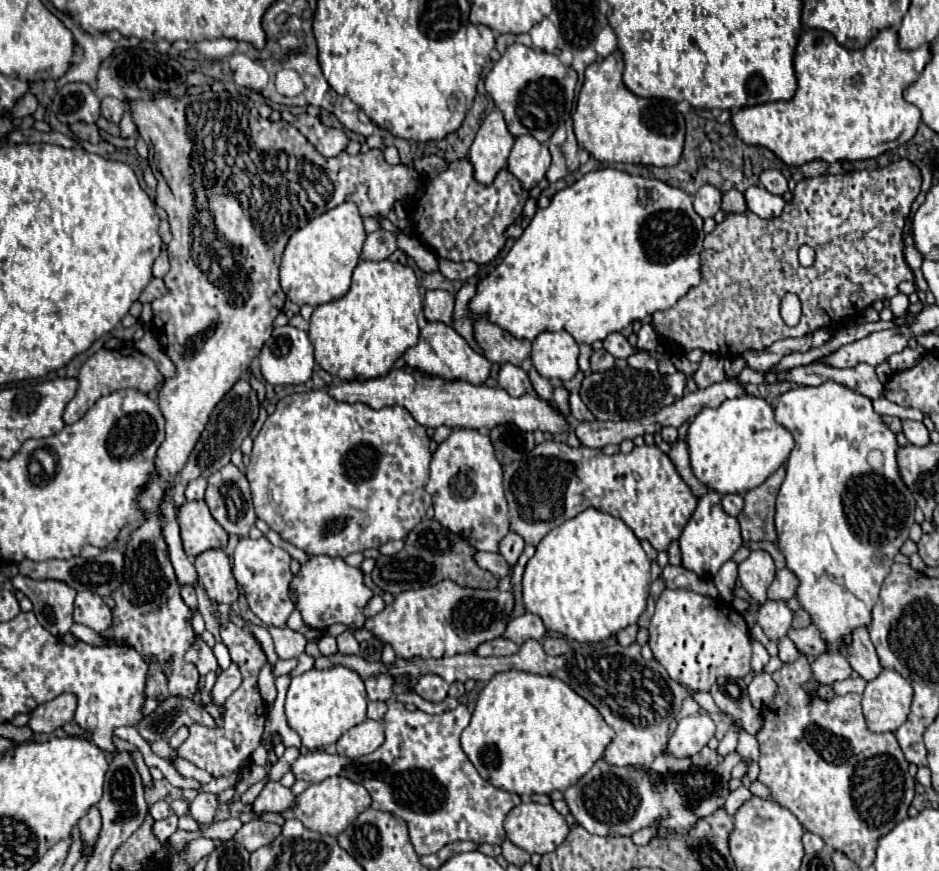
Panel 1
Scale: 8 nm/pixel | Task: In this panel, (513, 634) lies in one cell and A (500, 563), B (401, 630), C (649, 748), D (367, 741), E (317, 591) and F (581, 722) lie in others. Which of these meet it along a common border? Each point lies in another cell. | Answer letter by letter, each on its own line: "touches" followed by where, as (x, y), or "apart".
A: apart
B: touches (507, 625)
C: touches (531, 640)
D: apart
E: apart
F: apart

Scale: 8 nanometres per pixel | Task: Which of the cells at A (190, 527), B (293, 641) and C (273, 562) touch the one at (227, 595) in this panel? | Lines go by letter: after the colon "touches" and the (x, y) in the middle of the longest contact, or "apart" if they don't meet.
A: touches (206, 549)
B: apart
C: touches (236, 581)

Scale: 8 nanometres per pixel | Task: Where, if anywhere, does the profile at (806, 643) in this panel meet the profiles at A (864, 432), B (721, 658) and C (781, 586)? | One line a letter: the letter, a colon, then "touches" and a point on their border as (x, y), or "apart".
A: touches (821, 634)
B: apart
C: apart

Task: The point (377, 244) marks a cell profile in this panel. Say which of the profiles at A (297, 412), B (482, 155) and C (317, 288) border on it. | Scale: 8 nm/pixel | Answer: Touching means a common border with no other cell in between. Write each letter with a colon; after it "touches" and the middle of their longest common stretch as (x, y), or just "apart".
A: apart
B: apart
C: touches (362, 246)

